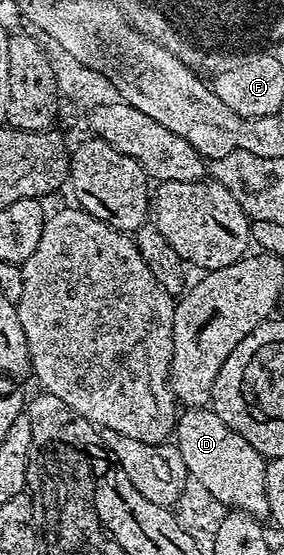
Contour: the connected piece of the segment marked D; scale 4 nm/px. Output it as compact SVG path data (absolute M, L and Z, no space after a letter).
M184 410L179 413L174 429L174 443L182 454L182 462L186 462L188 475L206 488L220 504L237 512L247 512L249 516L264 518L268 516L268 499L264 485L265 457L239 436L211 410Z

